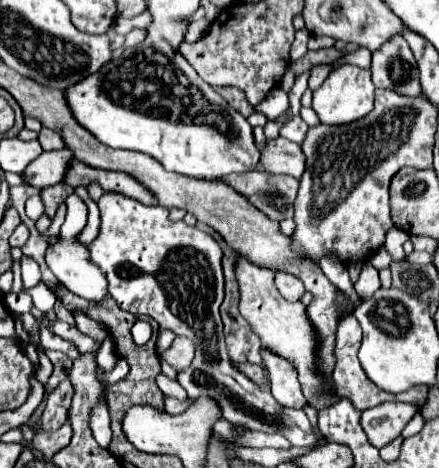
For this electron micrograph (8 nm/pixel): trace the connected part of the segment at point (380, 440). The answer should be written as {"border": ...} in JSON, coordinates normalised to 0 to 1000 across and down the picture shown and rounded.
{"border":[[[872,859],[863,868],[836,872],[822,880],[822,910],[841,944],[859,957],[872,957],[895,936],[913,927],[927,902],[954,880],[945,863],[913,859]]]}

